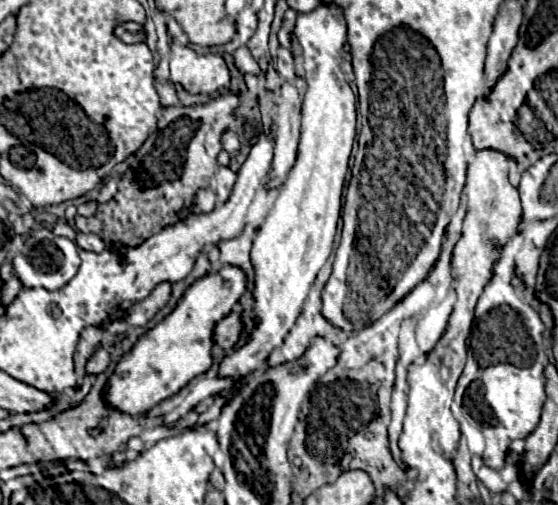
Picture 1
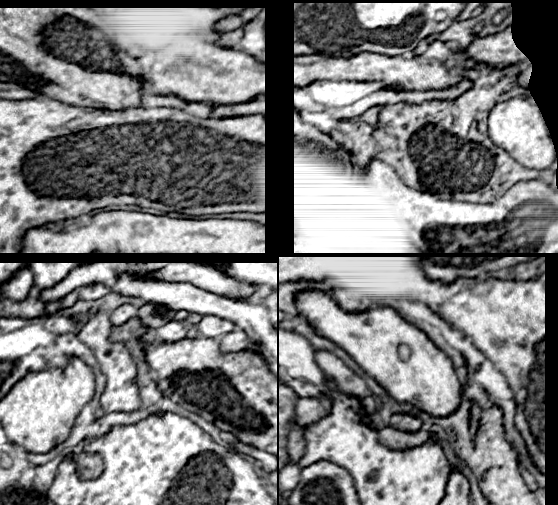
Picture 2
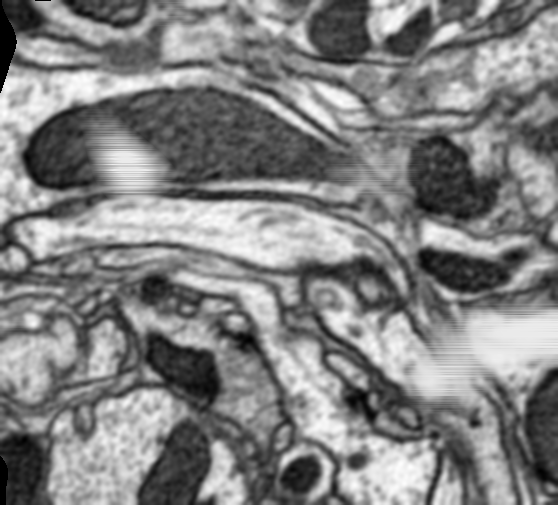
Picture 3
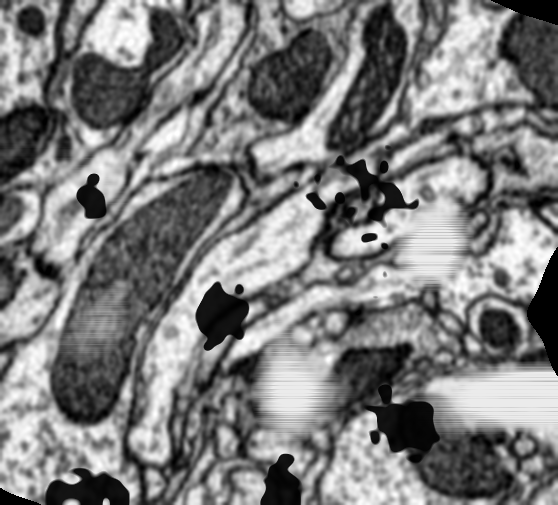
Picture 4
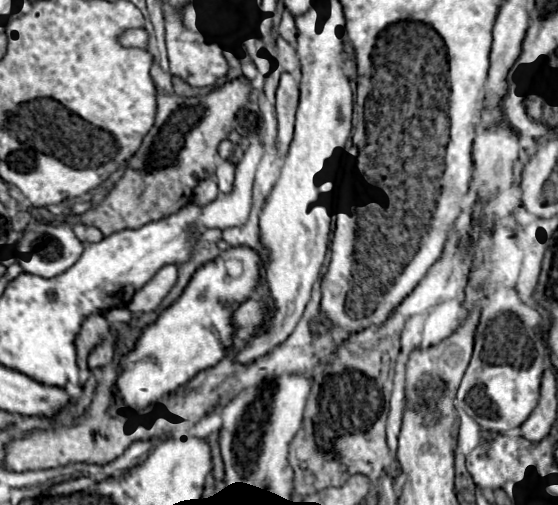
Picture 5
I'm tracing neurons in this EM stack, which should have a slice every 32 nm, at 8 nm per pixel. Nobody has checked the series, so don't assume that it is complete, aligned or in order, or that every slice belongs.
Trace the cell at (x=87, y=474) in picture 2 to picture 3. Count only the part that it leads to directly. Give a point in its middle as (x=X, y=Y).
(x=84, y=413)

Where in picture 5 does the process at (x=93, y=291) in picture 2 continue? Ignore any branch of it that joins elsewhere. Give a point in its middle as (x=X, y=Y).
(x=289, y=58)

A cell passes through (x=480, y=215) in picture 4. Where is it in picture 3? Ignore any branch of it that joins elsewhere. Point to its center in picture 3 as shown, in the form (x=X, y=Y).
(x=408, y=414)

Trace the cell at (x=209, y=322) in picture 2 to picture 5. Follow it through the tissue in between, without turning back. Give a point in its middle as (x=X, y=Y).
(x=226, y=174)

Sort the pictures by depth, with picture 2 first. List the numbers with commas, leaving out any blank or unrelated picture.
2, 4, 1, 3, 5

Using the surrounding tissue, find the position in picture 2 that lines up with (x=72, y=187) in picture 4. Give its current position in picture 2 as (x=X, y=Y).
(x=203, y=55)

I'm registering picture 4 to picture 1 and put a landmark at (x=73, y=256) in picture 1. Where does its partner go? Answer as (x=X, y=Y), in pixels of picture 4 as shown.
(x=469, y=317)

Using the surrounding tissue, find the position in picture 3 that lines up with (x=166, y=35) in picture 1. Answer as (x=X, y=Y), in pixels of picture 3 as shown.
(x=79, y=387)

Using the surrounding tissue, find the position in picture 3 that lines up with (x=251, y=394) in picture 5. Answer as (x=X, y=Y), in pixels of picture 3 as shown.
(x=433, y=277)

